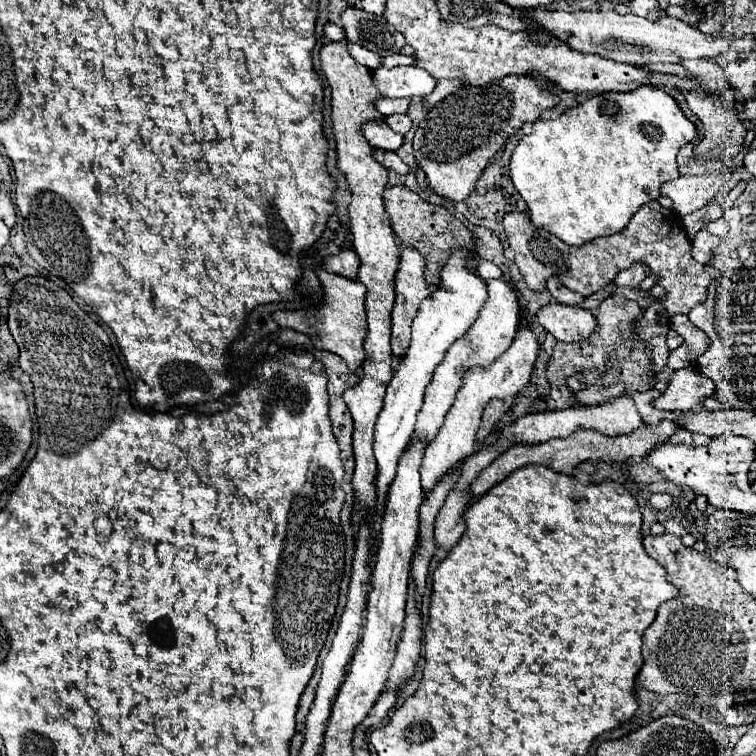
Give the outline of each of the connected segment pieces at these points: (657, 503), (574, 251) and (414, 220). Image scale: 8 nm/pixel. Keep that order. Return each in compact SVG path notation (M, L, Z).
M651 494L649 502L651 502L651 506L653 506L655 510L667 510L673 500L671 500L669 494Z
M651 200L651 202L643 204L639 208L639 212L631 218L631 222L621 232L617 232L613 236L593 238L593 240L585 242L583 246L569 246L563 240L559 240L555 234L547 232L545 228L535 228L525 212L509 212L509 214L505 214L503 228L505 228L505 234L507 234L507 242L509 242L511 250L515 252L513 260L519 266L527 288L533 290L533 292L543 292L547 280L551 276L557 276L561 280L561 284L565 284L569 290L579 292L581 296L591 296L591 294L599 292L601 288L605 288L607 284L611 284L613 278L621 270L627 270L633 264L641 262L647 268L647 276L655 276L657 284L661 288L665 288L665 296L659 302L663 304L663 308L667 310L669 316L675 316L675 314L687 314L695 304L705 300L707 286L715 278L721 276L721 272L715 266L705 266L705 264L699 264L699 262L693 260L693 256L691 256L691 242L687 238L687 232L685 232L683 224L681 224L679 214L669 210L669 208L663 208L657 200Z
M405 184L387 188L383 194L383 202L385 202L385 212L391 218L393 230L401 238L401 244L403 246L409 244L409 246L417 248L421 252L421 256L425 258L425 282L429 286L437 284L441 264L445 264L445 260L449 258L449 252L453 252L453 248L461 248L461 244L465 244L465 248L475 250L473 234L465 228L465 224L457 216L453 216L445 206L437 206L437 204L429 204L429 202L421 200L421 196L417 192L413 192L411 188L407 188Z

